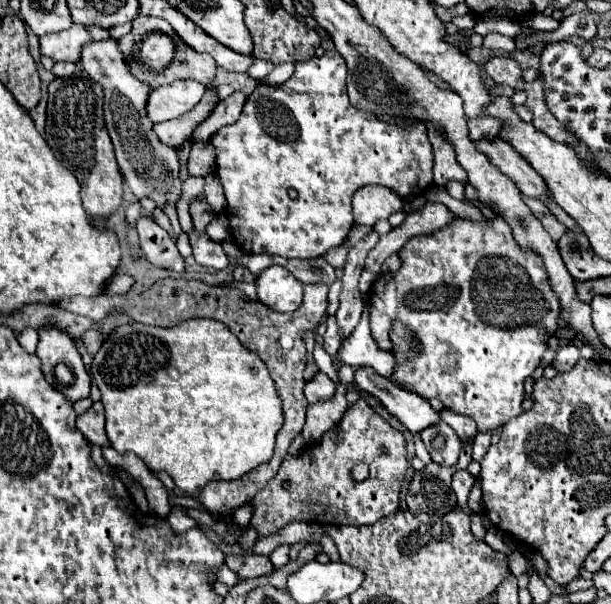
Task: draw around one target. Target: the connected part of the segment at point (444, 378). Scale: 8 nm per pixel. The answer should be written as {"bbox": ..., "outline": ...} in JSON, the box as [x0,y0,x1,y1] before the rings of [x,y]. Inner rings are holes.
{"bbox":[368,213,562,431],"outline":[[[496,213],[494,219],[486,219],[484,223],[476,223],[476,221],[470,221],[470,219],[456,217],[444,229],[426,235],[418,235],[418,237],[410,239],[410,243],[406,243],[406,247],[400,249],[400,259],[402,259],[402,267],[398,269],[398,273],[394,273],[394,275],[380,275],[378,281],[374,283],[374,287],[368,293],[368,301],[370,301],[370,311],[368,311],[370,331],[372,331],[372,337],[374,337],[376,345],[382,351],[390,351],[392,349],[392,341],[390,341],[392,323],[394,321],[400,321],[404,327],[408,327],[410,331],[414,331],[414,335],[420,339],[422,351],[420,351],[418,359],[414,359],[414,365],[412,367],[394,367],[390,381],[394,385],[398,385],[398,387],[404,387],[404,389],[408,385],[408,389],[412,393],[416,393],[416,395],[420,395],[424,399],[432,399],[432,397],[434,399],[440,399],[450,411],[474,419],[476,425],[478,425],[478,431],[498,429],[504,423],[508,423],[512,417],[520,415],[522,413],[522,401],[524,401],[524,381],[528,377],[532,377],[534,371],[540,367],[548,339],[560,329],[560,309],[562,307],[560,307],[560,299],[558,299],[556,291],[550,287],[548,273],[546,273],[546,267],[542,263],[542,257],[538,253],[530,251],[530,247],[522,249],[514,241],[514,235],[512,235],[510,225]]]}

